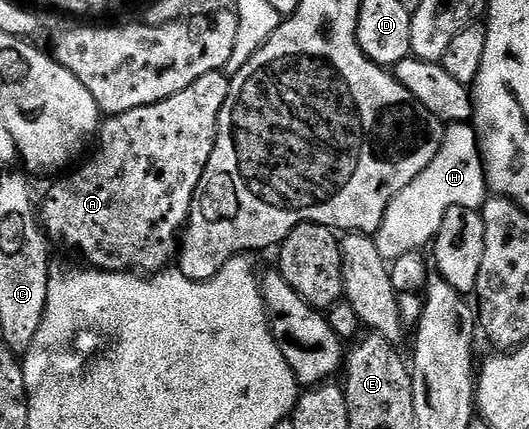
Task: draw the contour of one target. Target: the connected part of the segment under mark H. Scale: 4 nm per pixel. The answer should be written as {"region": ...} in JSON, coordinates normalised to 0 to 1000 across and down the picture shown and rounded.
{"region":[[[890,287],[847,289],[836,308],[830,347],[811,380],[745,462],[705,555],[713,585],[741,613],[766,590],[792,585],[830,545],[841,497],[864,480],[911,490],[924,462],[921,410],[907,364],[904,315]]]}

